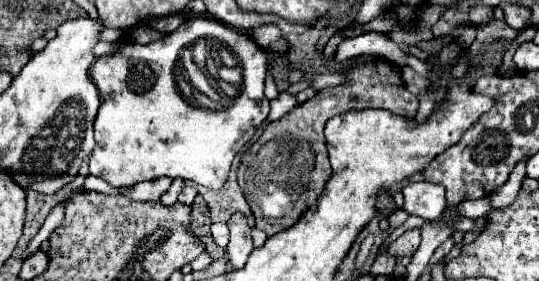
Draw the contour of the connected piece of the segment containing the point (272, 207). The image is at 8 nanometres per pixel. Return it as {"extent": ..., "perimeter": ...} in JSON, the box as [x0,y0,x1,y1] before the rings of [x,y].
{"extent":[237,60,419,236],"perimeter":[[[349,60],[349,70],[345,74],[347,82],[331,88],[323,88],[307,102],[295,106],[281,120],[275,120],[265,126],[263,134],[257,142],[251,144],[247,154],[243,152],[237,182],[245,194],[247,204],[253,210],[257,220],[257,228],[273,236],[285,228],[289,228],[307,208],[315,202],[315,198],[323,192],[325,182],[329,180],[331,166],[325,148],[323,128],[325,122],[333,116],[339,116],[347,110],[361,108],[385,108],[389,112],[401,114],[405,118],[413,118],[419,108],[419,100],[411,94],[401,78],[401,68],[389,60]]]}

